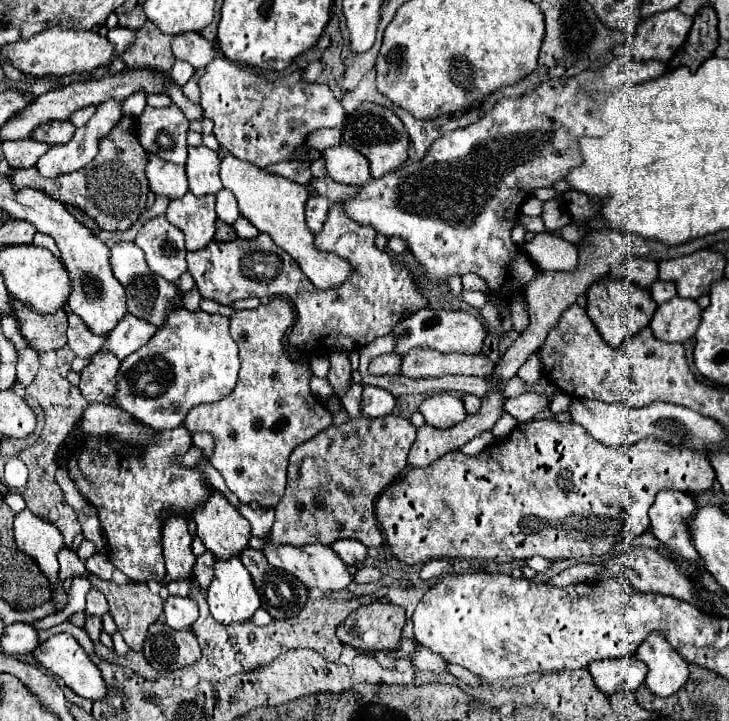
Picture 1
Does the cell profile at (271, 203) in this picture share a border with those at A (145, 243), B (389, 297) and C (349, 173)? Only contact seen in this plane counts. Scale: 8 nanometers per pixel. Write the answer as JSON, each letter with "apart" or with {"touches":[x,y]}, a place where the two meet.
{"A":"apart","B":{"touches":[300,266]},"C":"apart"}

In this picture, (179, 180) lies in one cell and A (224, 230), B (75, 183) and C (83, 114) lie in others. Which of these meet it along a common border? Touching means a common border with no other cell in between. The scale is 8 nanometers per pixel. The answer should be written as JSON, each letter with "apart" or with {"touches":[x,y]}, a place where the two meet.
{"A":"apart","B":{"touches":[146,174]},"C":"apart"}

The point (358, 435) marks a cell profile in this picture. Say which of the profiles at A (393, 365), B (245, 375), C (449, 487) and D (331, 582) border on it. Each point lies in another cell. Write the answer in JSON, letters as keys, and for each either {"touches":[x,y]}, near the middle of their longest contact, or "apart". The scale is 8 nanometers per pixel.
{"A":"apart","B":{"touches":[288,460]},"C":{"touches":[374,511]},"D":{"touches":[297,544]}}

